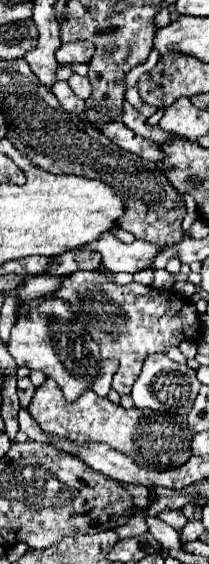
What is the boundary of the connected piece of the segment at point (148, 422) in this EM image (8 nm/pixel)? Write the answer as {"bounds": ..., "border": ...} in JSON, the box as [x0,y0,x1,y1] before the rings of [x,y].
{"bounds":[28,378,192,470],"border":[[[46,378],[42,386],[36,388],[34,398],[28,406],[30,416],[38,422],[44,432],[54,432],[66,436],[74,442],[106,442],[108,446],[130,456],[138,466],[168,470],[172,466],[182,466],[188,462],[192,432],[184,426],[184,418],[172,412],[154,412],[144,408],[124,408],[110,402],[106,396],[98,396],[94,390],[82,392],[74,402],[68,402],[52,378]]]}

